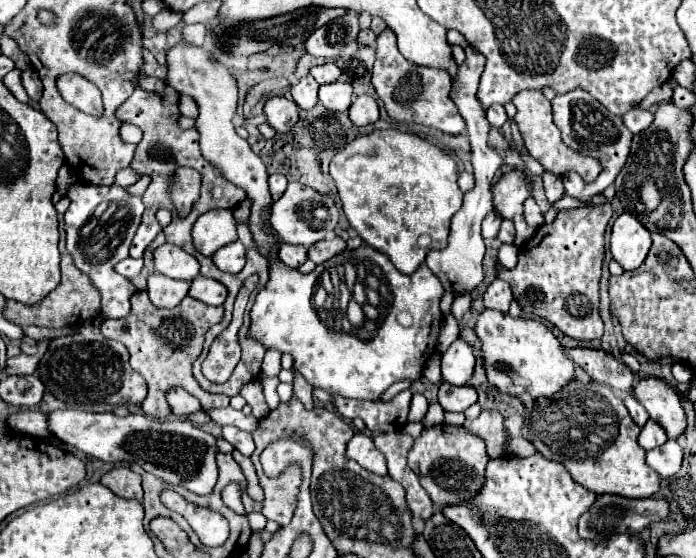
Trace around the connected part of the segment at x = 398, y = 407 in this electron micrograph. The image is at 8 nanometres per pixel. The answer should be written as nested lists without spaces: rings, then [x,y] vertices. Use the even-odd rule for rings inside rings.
[[[410,390],[398,392],[390,402],[382,402],[382,400],[360,402],[360,400],[344,398],[340,394],[330,394],[330,396],[340,416],[344,416],[346,420],[362,418],[370,432],[384,432],[384,430],[400,430],[406,424],[412,392]]]

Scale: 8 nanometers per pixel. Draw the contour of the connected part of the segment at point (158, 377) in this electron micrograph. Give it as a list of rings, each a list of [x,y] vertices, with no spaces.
[[[138,288],[136,294],[130,298],[132,310],[128,318],[122,320],[102,320],[102,334],[122,342],[130,350],[130,366],[140,372],[146,382],[148,382],[148,396],[140,404],[140,410],[146,416],[152,416],[159,420],[167,419],[172,415],[170,406],[164,398],[166,390],[172,386],[182,386],[186,388],[192,396],[196,396],[202,404],[204,410],[212,408],[226,408],[230,404],[228,396],[214,396],[210,392],[204,392],[200,384],[192,376],[192,362],[200,356],[202,344],[204,344],[204,334],[210,326],[218,324],[224,316],[224,308],[214,308],[208,306],[200,300],[186,298],[180,302],[180,306],[166,310],[166,308],[156,308],[152,306],[148,292],[144,288]]]

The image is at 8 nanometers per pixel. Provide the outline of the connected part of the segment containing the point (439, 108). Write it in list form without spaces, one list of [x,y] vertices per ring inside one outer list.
[[[384,30],[378,34],[378,48],[376,48],[376,62],[372,70],[372,84],[378,96],[384,100],[386,112],[400,122],[416,122],[446,134],[462,134],[466,128],[464,118],[456,110],[456,104],[450,98],[452,82],[450,76],[442,70],[414,66],[412,62],[404,60],[396,46],[396,34],[392,30]]]

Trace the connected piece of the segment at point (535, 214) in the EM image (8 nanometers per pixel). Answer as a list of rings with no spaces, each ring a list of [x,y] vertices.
[[[533,198],[524,202],[524,218],[527,224],[535,229],[544,224],[544,215]]]

